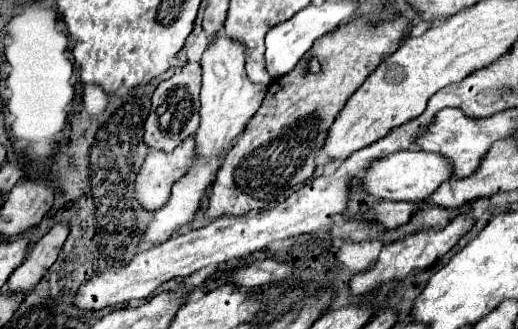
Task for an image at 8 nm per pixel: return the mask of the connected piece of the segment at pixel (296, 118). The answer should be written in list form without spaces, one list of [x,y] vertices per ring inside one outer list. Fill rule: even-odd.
[[[404,17],[378,25],[368,25],[364,19],[358,19],[320,37],[308,51],[308,57],[304,57],[292,73],[276,79],[268,87],[262,107],[252,117],[238,143],[228,151],[218,171],[206,217],[216,219],[264,209],[266,203],[282,199],[290,191],[288,187],[308,181],[316,167],[316,151],[324,145],[336,115],[370,71],[400,47],[402,37],[406,37],[406,27],[408,23]],[[312,57],[320,63],[318,73],[308,71]]]

